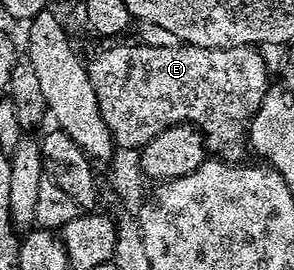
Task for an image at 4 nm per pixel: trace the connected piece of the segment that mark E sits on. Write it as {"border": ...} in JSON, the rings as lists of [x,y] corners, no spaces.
{"border":[[[132,42],[133,44],[117,44],[114,48],[105,48],[97,57],[87,64],[89,82],[99,102],[99,110],[101,117],[107,127],[109,127],[110,134],[113,135],[113,143],[118,149],[134,148],[140,149],[142,146],[149,144],[155,137],[163,130],[173,128],[176,124],[184,124],[192,126],[201,133],[204,142],[206,153],[212,154],[216,159],[224,161],[227,164],[234,166],[240,165],[241,160],[247,153],[247,129],[249,122],[252,120],[255,113],[261,108],[261,103],[265,97],[265,91],[271,86],[269,80],[269,68],[265,65],[265,60],[260,56],[256,47],[244,44],[243,46],[235,46],[234,48],[200,48],[194,44],[186,44],[184,42],[176,42],[167,46],[149,46],[140,42]]]}

